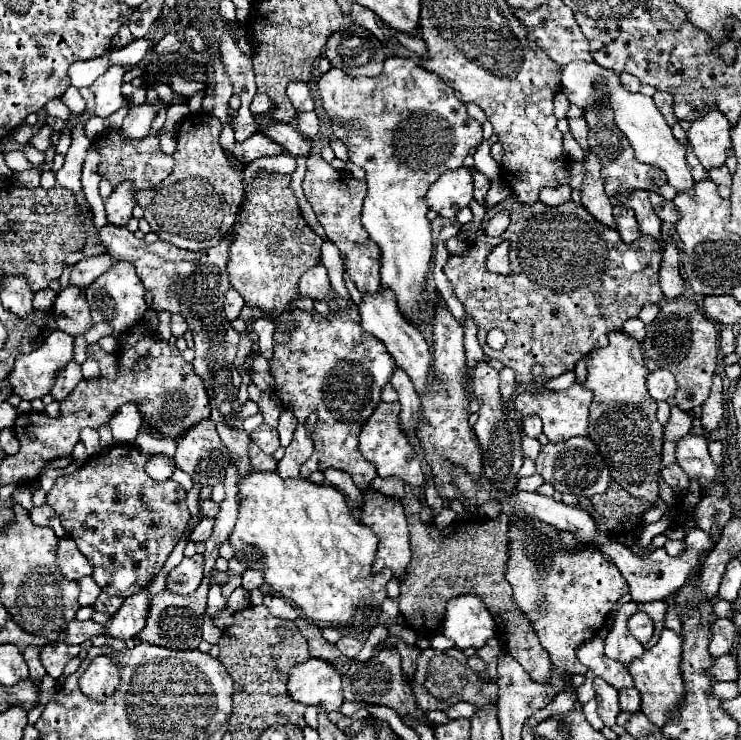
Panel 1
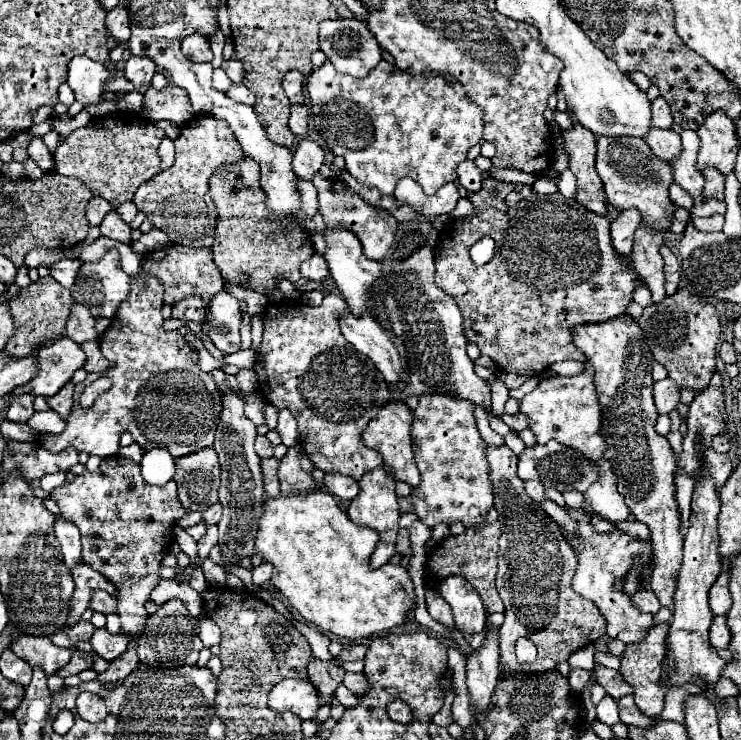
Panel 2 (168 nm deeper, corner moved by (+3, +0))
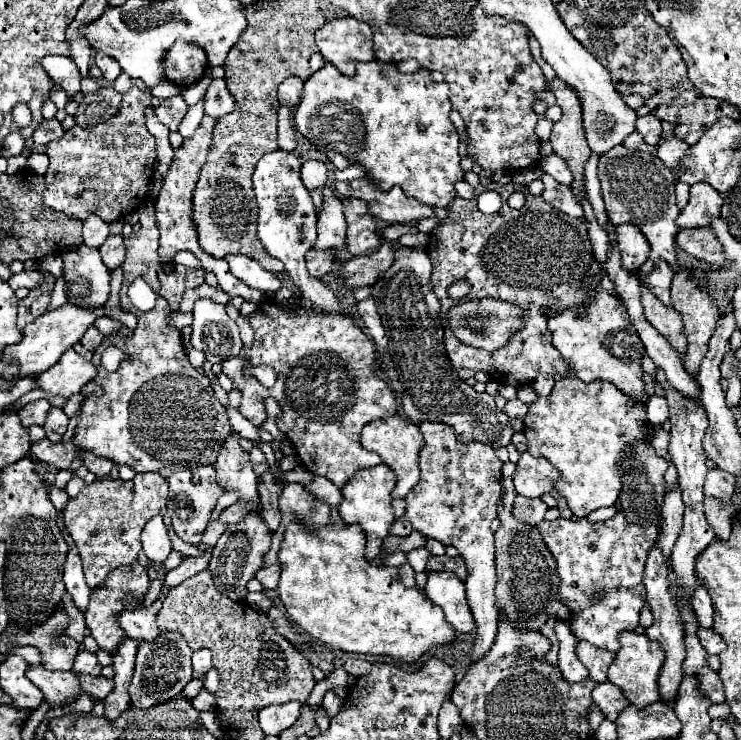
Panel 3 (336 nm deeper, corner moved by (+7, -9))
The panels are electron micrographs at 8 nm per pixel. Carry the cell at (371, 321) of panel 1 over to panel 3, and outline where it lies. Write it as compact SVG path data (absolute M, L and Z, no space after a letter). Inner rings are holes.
M332 188L324 190L324 202L322 202L322 208L318 212L318 238L316 238L314 248L316 250L332 248L336 252L346 252L346 220L342 214L342 202Z

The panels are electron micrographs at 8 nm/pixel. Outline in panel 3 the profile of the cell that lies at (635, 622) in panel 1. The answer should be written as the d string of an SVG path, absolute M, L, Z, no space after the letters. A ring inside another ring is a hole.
M622 508L606 522L588 522L586 518L554 522L542 520L534 526L542 542L556 560L560 576L558 598L570 610L568 626L578 640L586 640L598 648L616 652L620 648L618 634L638 626L640 608L646 602L642 574L650 548L656 542L658 526L640 526L628 522Z

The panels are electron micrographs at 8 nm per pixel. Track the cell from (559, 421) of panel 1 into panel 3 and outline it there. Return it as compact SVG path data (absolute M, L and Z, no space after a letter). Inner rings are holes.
M562 378L554 384L556 392L546 398L538 398L524 418L524 434L528 438L528 452L532 456L544 456L556 470L560 472L554 490L566 500L574 516L588 516L592 510L614 506L618 500L618 492L622 486L622 470L620 460L626 450L642 440L648 440L650 422L646 416L646 406L640 402L632 402L632 398L624 398L616 386L608 382L582 382L578 378Z

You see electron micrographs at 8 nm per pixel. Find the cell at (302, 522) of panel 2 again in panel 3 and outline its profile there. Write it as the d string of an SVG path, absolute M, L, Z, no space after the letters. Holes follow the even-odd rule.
M292 522L286 526L286 536L280 546L280 566L282 576L278 584L280 598L292 616L292 620L306 630L312 638L328 644L336 650L372 656L390 656L396 662L416 664L420 656L428 654L432 648L452 646L456 640L456 630L444 620L440 606L430 602L418 588L406 588L400 582L398 568L376 566L364 560L366 534L360 526L324 526L320 530Z

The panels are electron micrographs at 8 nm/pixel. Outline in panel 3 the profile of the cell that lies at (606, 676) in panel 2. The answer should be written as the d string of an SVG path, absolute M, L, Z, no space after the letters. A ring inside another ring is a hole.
M604 682L604 684L598 684L592 692L592 700L596 706L600 706L600 710L604 712L604 716L608 720L616 720L618 714L630 704L626 700L626 696L622 694L622 690L618 686L614 686L612 682Z

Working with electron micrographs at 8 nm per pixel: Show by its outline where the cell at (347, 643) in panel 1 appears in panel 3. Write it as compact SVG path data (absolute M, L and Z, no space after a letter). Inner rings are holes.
M350 658L346 664L344 664L344 670L352 676L364 676L368 674L368 670L372 670L372 662L364 660L364 658Z

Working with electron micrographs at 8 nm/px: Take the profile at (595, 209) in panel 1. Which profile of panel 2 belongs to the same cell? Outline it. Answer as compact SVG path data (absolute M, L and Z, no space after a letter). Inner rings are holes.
M576 117L572 119L574 119L574 127L570 131L564 131L564 137L566 137L564 151L570 157L570 171L578 179L578 189L576 189L574 199L580 201L592 213L606 215L608 211L606 197L604 197L602 181L594 167L596 135L580 127L580 123L576 123Z

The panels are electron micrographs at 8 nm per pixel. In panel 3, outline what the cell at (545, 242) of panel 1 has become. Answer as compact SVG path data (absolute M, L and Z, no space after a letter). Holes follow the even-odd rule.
M480 184L472 200L454 198L446 208L448 216L440 220L440 224L430 232L426 254L430 256L434 266L432 286L434 294L442 302L442 316L446 316L452 302L458 302L448 298L450 284L458 280L466 280L470 284L468 298L494 296L520 308L524 306L524 330L514 334L510 344L496 352L464 346L452 334L445 319L442 319L446 354L462 380L468 380L482 370L490 376L490 380L498 384L512 384L518 388L532 384L540 372L560 376L568 372L568 364L552 346L552 334L546 328L546 320L552 312L582 306L582 302L594 292L580 288L580 280L586 278L592 262L586 220L562 214L554 206L546 204L542 196L536 198L528 190L524 190L526 206L522 210L512 210L506 200L516 190L518 186L514 184ZM484 190L496 190L502 196L502 208L492 216L482 214L476 204L478 196Z

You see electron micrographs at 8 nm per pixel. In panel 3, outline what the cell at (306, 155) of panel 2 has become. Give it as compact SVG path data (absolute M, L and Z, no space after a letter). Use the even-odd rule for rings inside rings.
M318 160L304 162L304 166L302 166L302 182L308 188L308 192L310 192L312 200L314 200L314 206L318 210L320 204L322 204L322 190L328 184L326 164L318 162Z

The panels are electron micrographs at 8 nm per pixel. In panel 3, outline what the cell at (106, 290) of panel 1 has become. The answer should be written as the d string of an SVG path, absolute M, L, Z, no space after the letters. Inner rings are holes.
M72 246L62 252L64 292L76 306L104 306L110 296L110 270L104 266L100 252L90 246Z

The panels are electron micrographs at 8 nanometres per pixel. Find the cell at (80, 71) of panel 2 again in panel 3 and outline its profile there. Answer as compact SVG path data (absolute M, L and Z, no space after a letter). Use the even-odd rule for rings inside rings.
M44 56L42 66L46 74L50 74L50 78L64 88L68 98L80 92L80 72L68 56Z

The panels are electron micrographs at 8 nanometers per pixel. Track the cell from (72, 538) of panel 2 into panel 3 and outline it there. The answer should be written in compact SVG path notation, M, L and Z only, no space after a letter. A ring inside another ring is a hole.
M72 548L68 552L66 566L64 566L64 584L66 584L66 592L72 596L72 602L76 602L78 610L84 614L84 610L88 608L88 596L92 590L88 588L88 584L84 580L82 562L80 562L76 548Z

